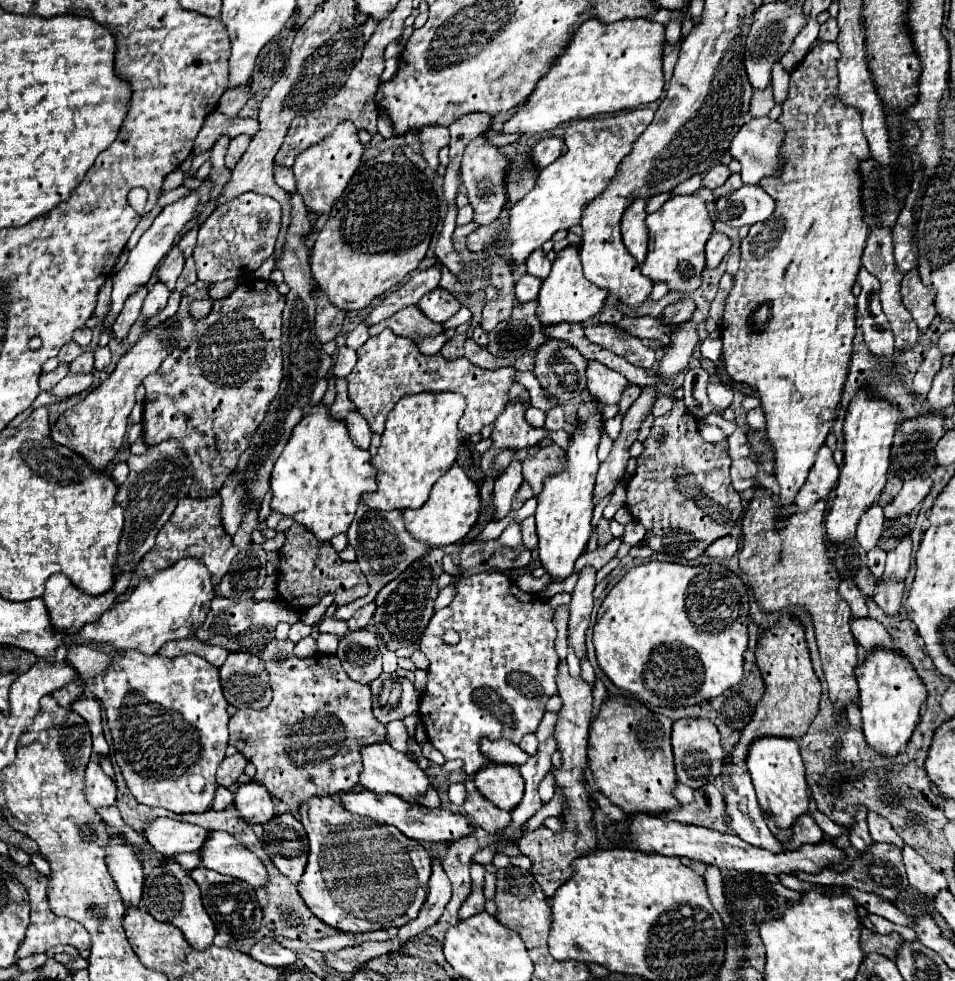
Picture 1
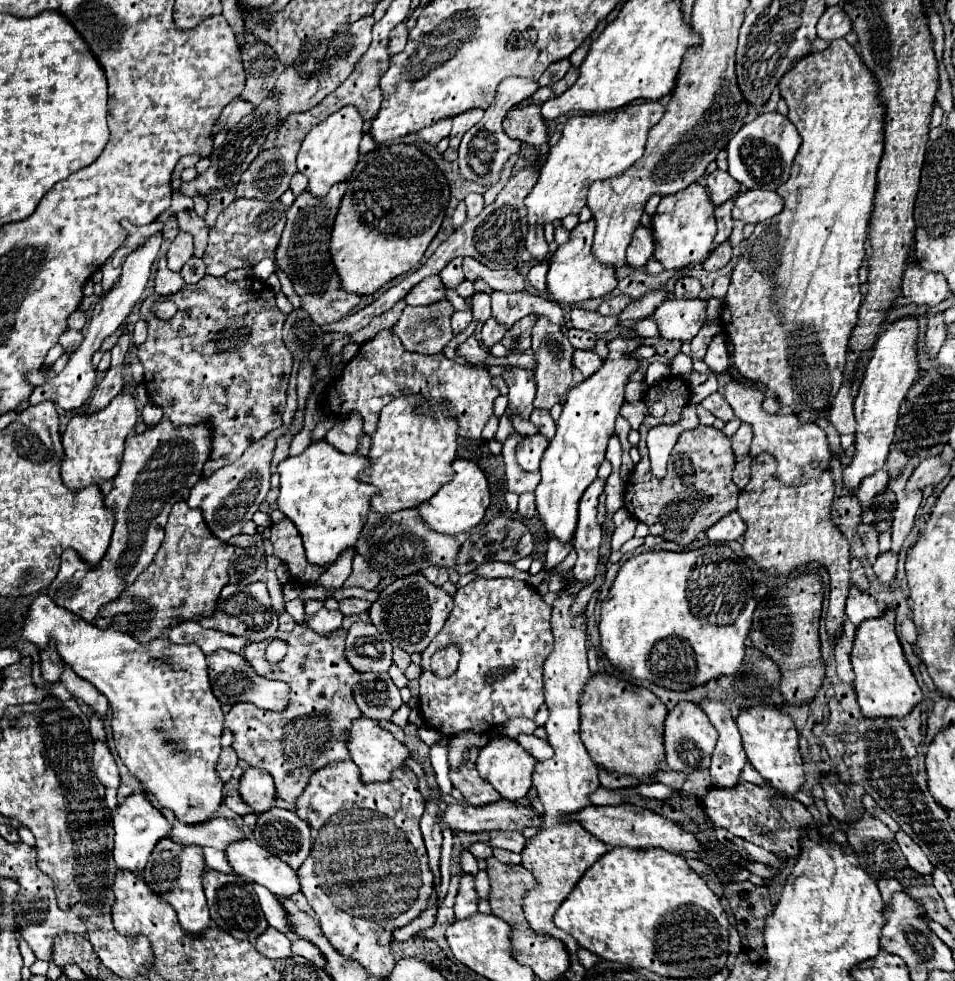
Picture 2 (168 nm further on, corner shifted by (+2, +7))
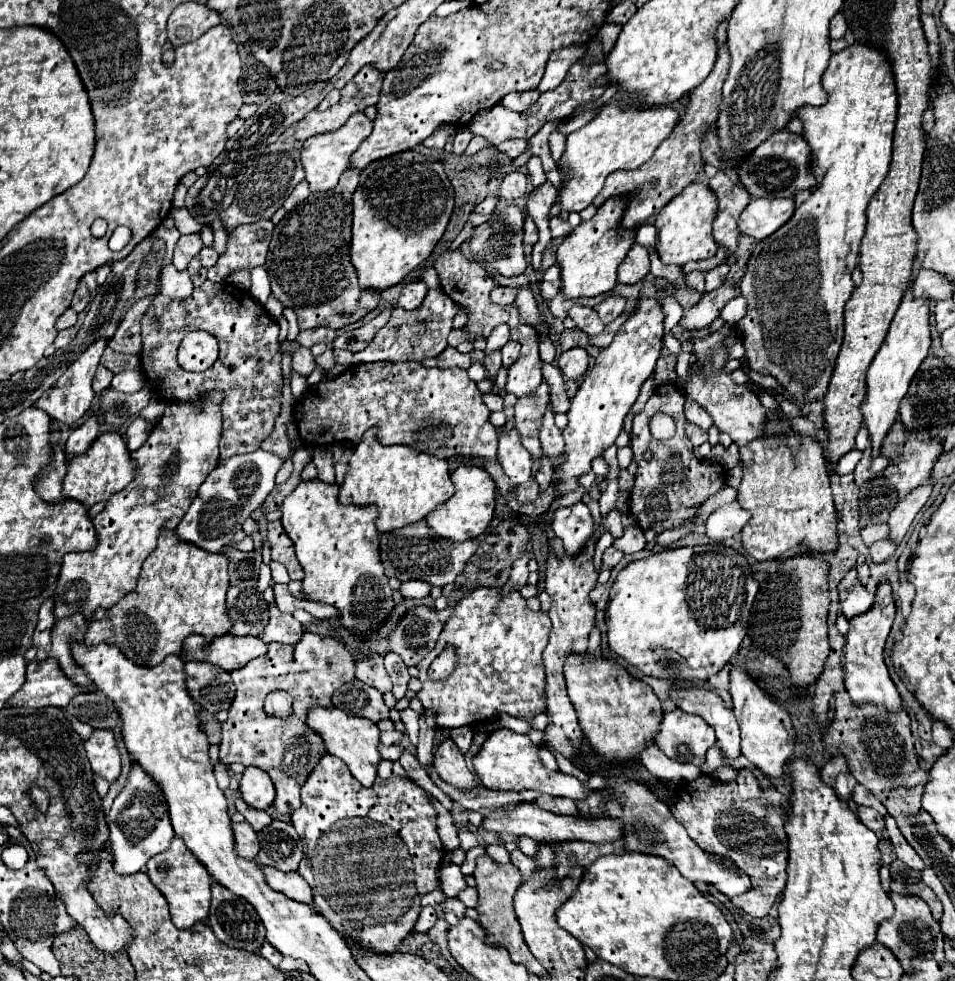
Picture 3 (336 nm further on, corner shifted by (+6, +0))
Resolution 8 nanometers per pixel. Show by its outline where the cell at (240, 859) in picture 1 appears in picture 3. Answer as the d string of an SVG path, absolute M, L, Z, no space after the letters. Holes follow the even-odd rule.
M259 865L259 869L265 875L265 883L273 891L279 891L285 897L289 897L293 901L299 901L299 903L309 905L313 901L311 899L311 887L299 873L283 873L283 871L279 871L275 867L269 867L269 865Z

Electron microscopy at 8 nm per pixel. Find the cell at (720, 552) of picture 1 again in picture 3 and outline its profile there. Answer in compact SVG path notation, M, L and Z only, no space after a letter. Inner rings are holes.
M731 503L729 507L721 507L717 511L713 511L709 515L709 519L705 521L705 529L707 529L707 537L713 543L721 543L725 539L731 539L735 535L741 533L743 525L749 521L749 511L741 509L739 503Z

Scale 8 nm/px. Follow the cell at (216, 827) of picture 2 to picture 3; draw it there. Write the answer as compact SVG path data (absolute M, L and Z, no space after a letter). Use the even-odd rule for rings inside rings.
M243 821L233 825L233 835L235 835L235 853L241 855L243 859L255 859L257 855L257 835L253 827Z

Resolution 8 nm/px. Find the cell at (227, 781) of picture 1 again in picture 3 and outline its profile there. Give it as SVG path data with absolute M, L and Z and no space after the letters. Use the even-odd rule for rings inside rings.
M215 763L215 779L219 789L227 789L229 787L229 773L227 773L227 765L225 763Z

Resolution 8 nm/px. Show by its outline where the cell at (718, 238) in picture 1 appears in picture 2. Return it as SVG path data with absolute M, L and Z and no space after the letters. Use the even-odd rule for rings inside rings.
M723 242L715 252L711 252L707 256L707 260L703 262L703 268L709 270L709 272L711 270L719 270L719 268L727 266L729 260L731 260L731 244L729 242Z

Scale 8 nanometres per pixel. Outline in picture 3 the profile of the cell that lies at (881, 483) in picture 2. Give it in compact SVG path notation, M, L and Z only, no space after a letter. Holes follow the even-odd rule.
M865 449L863 451L863 459L855 467L855 483L857 483L857 487L861 487L867 481L871 481L873 477L881 475L887 465L889 465L889 461L883 455L879 455L877 459L873 459L873 457L869 457L869 451Z

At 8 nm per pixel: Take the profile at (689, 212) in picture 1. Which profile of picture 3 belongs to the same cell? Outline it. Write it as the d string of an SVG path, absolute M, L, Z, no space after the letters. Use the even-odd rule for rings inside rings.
M691 183L689 187L685 187L681 195L671 199L655 217L655 223L659 223L657 251L659 251L661 261L681 267L687 261L699 261L699 259L713 257L717 251L717 243L711 231L715 209L717 209L717 199L711 193L711 189L703 183Z

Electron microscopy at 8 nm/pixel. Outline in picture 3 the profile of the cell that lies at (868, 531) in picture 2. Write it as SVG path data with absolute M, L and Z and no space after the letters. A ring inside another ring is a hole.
M879 523L879 525L867 525L867 527L861 531L861 535L863 535L863 543L869 547L869 545L873 545L875 541L885 539L885 537L889 535L889 527L887 527L885 523Z

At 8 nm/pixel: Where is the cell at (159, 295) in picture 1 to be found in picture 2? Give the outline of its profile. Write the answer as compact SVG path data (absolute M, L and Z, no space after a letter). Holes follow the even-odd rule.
M163 256L159 260L159 270L157 270L157 278L155 278L155 292L161 296L171 296L175 292L179 292L185 286L185 280L181 276L181 272L173 272L167 266L167 256Z

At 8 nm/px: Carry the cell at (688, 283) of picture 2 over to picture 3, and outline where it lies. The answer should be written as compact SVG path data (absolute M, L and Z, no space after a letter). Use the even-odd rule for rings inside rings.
M701 271L689 273L689 275L687 275L687 281L685 281L687 289L699 291L699 293L703 293L703 283L705 283L705 273L701 273Z

